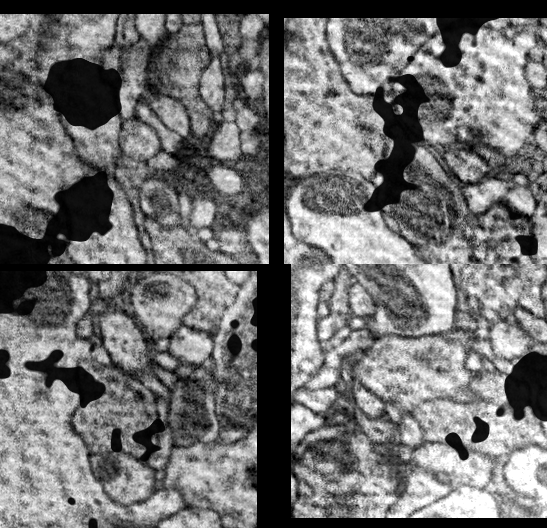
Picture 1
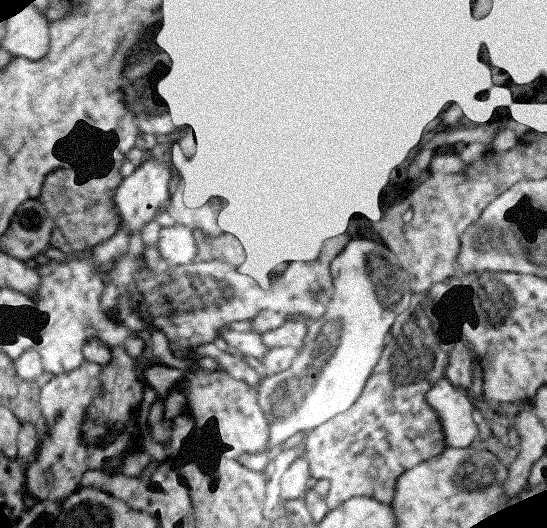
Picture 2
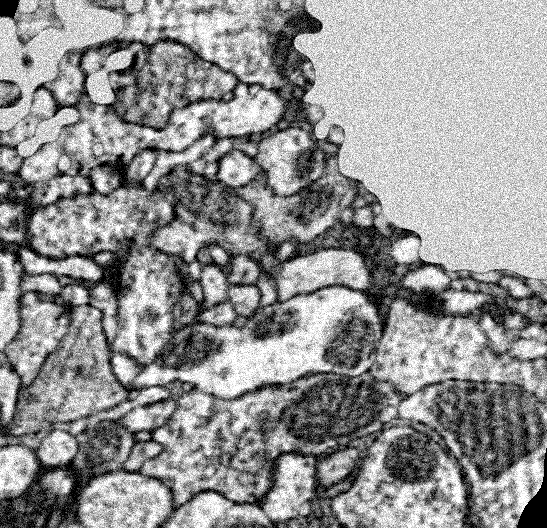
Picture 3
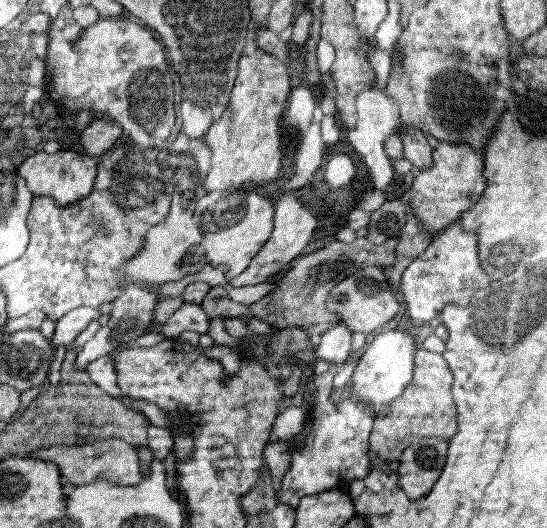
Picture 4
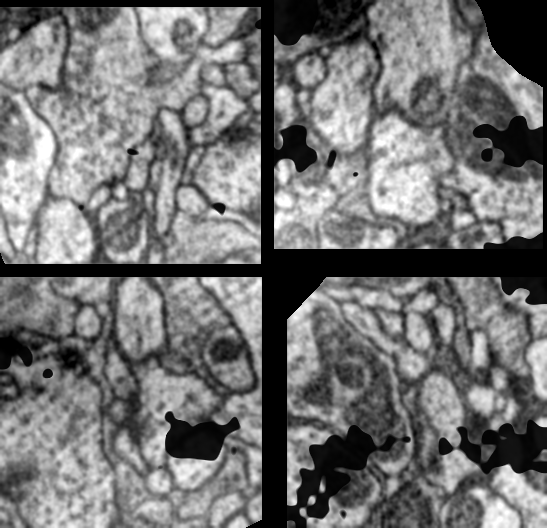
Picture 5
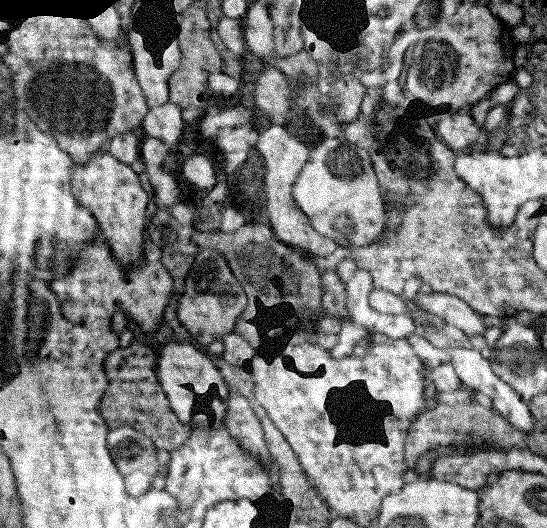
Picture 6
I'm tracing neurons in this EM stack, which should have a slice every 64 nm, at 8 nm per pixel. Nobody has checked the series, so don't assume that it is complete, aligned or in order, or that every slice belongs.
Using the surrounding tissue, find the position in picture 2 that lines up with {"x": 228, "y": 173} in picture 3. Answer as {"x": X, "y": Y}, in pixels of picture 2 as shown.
{"x": 170, "y": 258}

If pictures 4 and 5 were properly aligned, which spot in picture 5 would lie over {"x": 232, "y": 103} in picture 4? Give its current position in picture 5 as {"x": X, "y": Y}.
{"x": 418, "y": 434}

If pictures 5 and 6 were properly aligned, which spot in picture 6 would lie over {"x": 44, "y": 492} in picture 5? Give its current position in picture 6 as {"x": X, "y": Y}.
{"x": 364, "y": 450}

